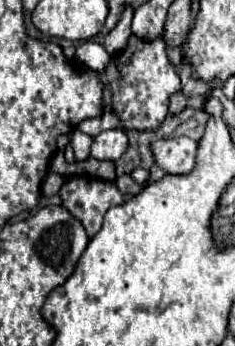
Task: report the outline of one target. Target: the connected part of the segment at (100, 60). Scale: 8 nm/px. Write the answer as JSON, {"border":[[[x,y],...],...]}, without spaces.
{"border":[[[84,41],[76,47],[76,61],[82,67],[88,67],[90,71],[102,73],[102,71],[106,71],[106,63],[110,61],[110,55],[106,53],[106,49],[102,45]]]}

